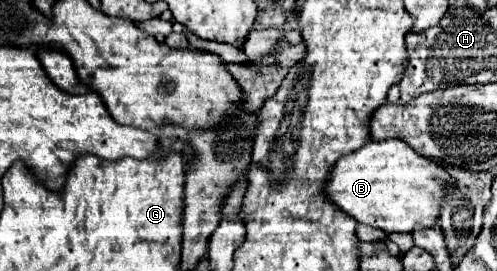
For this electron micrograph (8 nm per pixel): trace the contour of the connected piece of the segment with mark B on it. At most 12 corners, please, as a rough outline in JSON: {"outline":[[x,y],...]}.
{"outline":[[399,139],[331,167],[325,197],[387,233],[435,227],[435,161]]}

